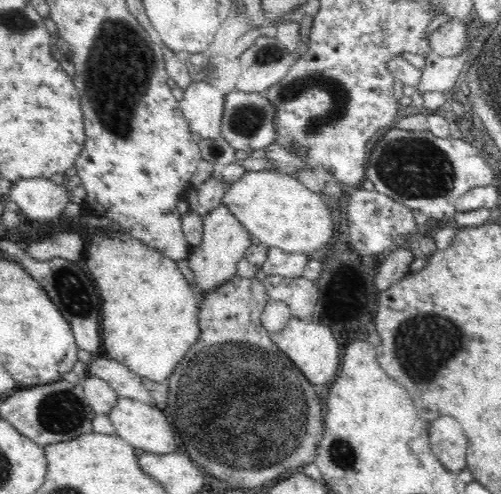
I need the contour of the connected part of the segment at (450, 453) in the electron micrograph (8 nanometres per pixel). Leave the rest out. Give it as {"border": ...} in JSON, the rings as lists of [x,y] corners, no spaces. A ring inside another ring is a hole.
{"border":[[[441,416],[429,423],[429,426],[429,444],[441,464],[456,474],[467,468],[469,443],[459,422],[455,418]]]}

